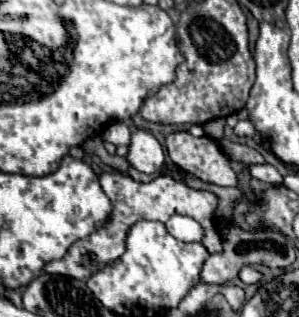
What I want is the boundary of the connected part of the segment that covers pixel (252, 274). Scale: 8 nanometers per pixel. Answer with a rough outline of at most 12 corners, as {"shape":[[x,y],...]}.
{"shape":[[252,266],[240,270],[240,280],[244,284],[258,284],[262,272]]}

